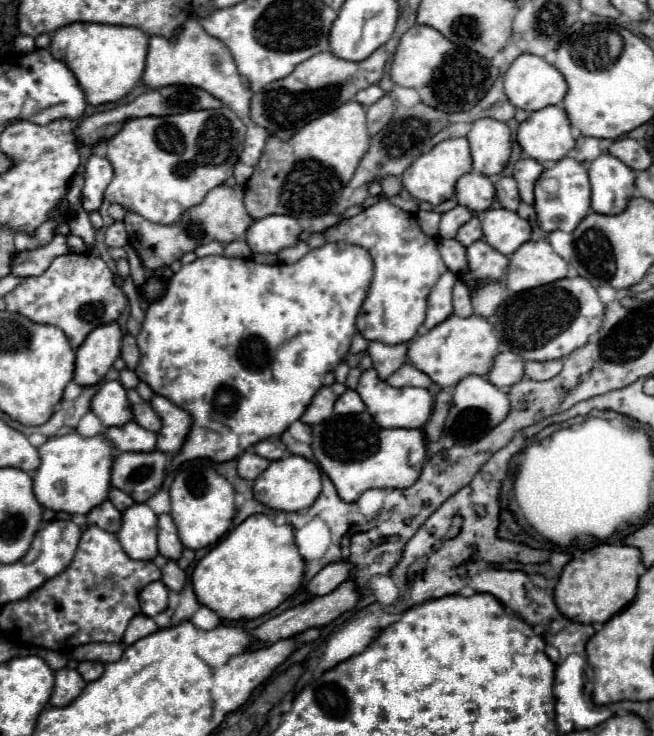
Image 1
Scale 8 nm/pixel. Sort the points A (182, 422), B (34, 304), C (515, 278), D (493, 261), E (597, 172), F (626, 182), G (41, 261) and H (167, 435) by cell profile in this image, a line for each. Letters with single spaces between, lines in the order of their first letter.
A H
B
C
D
E F
G

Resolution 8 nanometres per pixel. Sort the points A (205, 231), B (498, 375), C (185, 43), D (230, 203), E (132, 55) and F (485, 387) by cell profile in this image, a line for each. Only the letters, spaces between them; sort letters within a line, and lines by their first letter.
A D
B
C
E
F

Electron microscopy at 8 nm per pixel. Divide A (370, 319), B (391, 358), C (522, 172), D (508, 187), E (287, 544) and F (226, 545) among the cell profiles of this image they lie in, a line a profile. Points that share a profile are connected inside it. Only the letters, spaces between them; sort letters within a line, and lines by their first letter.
A
B
C
D
E F

